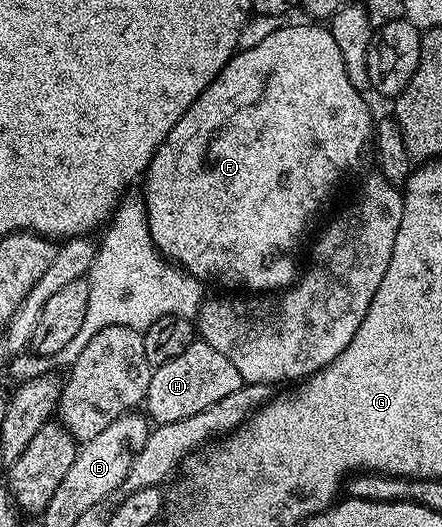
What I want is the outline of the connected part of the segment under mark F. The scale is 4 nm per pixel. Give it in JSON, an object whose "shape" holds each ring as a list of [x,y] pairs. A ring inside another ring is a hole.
{"shape":[[[315,21],[295,23],[292,27],[280,25],[265,41],[258,45],[245,47],[235,55],[217,73],[217,77],[204,91],[185,109],[185,113],[169,129],[165,141],[153,153],[151,163],[142,180],[141,194],[147,206],[147,224],[149,233],[159,254],[172,264],[184,268],[188,275],[194,275],[200,281],[216,279],[227,287],[248,287],[251,293],[278,293],[296,282],[300,274],[299,246],[303,243],[303,234],[307,226],[315,219],[315,214],[323,207],[323,202],[331,195],[331,190],[363,163],[363,154],[373,139],[373,119],[367,108],[364,92],[353,89],[349,81],[349,73],[345,73],[345,60],[341,57],[341,49],[337,49],[337,41],[333,41],[330,30]]]}

